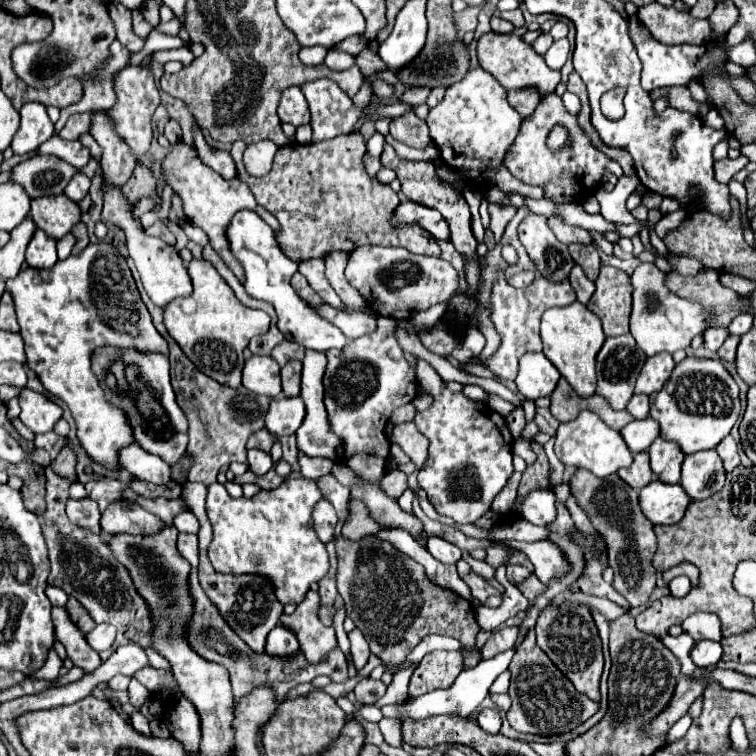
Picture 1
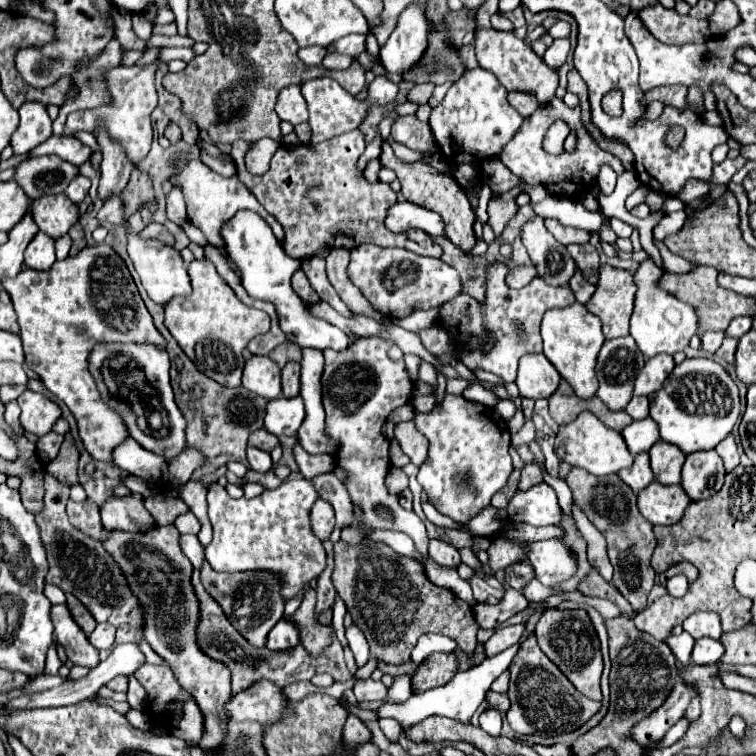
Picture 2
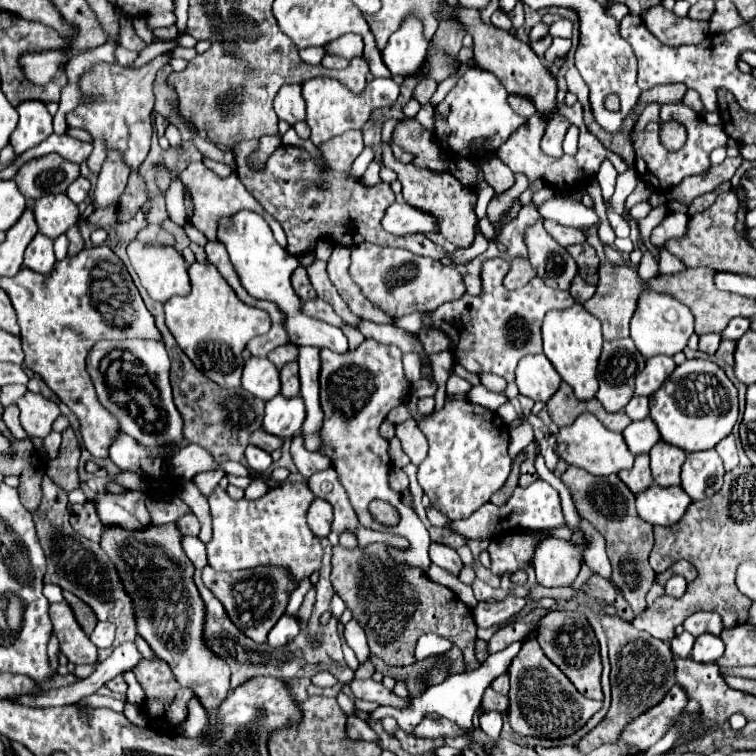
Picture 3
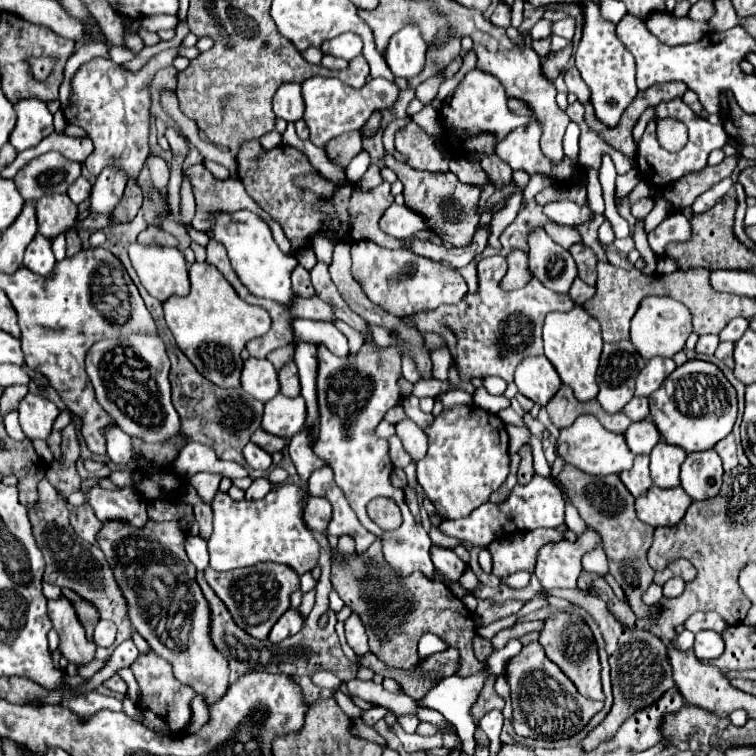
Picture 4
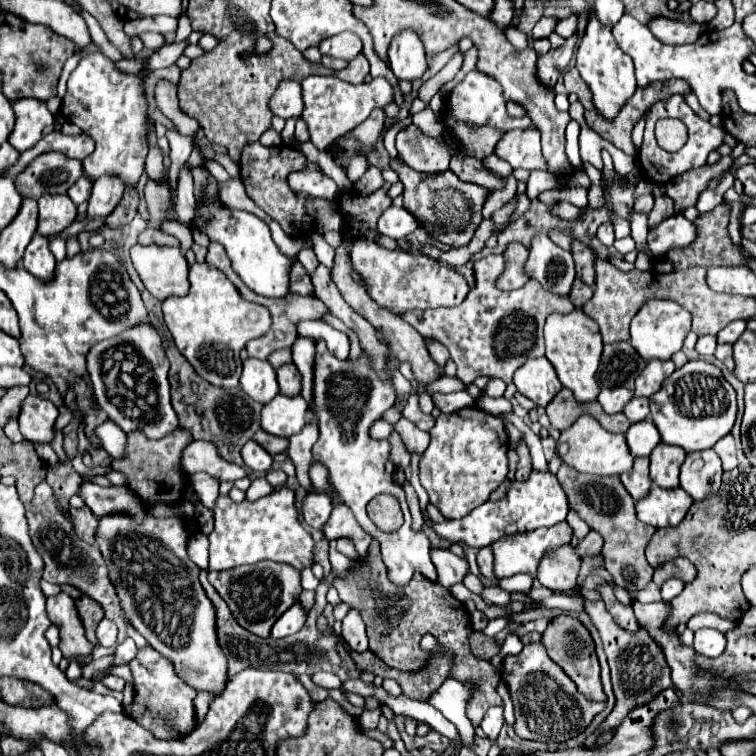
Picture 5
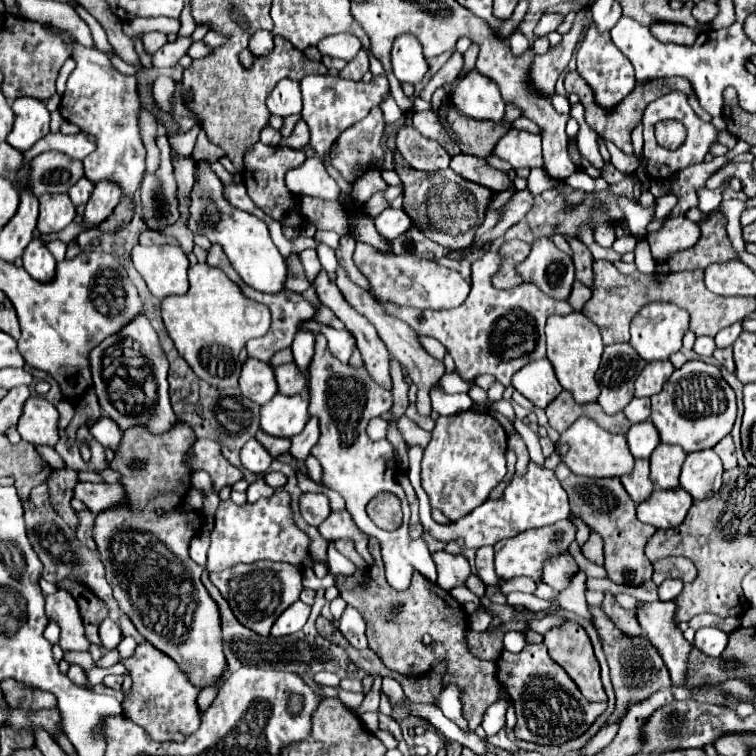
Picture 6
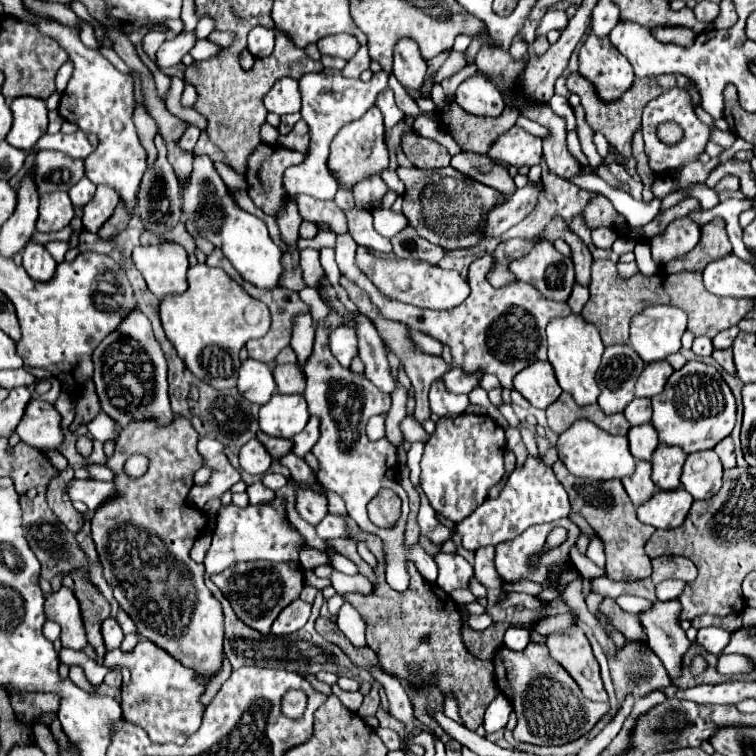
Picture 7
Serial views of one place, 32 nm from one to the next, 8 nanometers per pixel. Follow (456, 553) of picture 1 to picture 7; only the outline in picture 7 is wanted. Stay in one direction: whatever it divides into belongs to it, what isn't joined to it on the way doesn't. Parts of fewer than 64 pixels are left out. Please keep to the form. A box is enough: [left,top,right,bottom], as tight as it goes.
[434,552,474,594]

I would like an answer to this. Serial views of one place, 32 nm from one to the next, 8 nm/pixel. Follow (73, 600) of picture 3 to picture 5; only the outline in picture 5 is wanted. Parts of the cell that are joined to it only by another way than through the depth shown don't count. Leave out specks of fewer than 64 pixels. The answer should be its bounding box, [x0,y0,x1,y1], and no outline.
[74,594,102,644]

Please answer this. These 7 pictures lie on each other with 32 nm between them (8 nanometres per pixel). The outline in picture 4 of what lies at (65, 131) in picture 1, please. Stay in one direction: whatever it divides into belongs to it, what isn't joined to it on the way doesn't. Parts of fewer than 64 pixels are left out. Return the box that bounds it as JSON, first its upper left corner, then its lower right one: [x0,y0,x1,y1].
[64,48,178,178]

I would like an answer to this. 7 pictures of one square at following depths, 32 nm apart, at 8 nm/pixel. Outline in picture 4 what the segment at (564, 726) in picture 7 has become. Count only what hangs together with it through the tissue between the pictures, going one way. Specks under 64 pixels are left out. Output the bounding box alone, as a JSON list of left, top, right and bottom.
[506,642,604,740]

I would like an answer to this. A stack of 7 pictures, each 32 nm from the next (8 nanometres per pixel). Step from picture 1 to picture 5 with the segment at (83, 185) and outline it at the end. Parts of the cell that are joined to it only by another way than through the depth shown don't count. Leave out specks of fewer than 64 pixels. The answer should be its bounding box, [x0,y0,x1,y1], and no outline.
[68,178,92,204]

